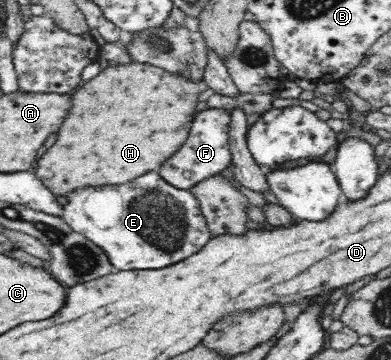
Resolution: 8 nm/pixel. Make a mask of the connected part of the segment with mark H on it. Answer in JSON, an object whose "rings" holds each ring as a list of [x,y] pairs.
{"rings":[[[136,60],[131,64],[105,67],[98,75],[85,81],[79,90],[75,90],[57,142],[39,158],[37,172],[34,173],[53,194],[67,197],[79,189],[125,184],[146,172],[157,171],[185,142],[196,113],[197,98],[207,88],[204,80],[193,82]]]}

